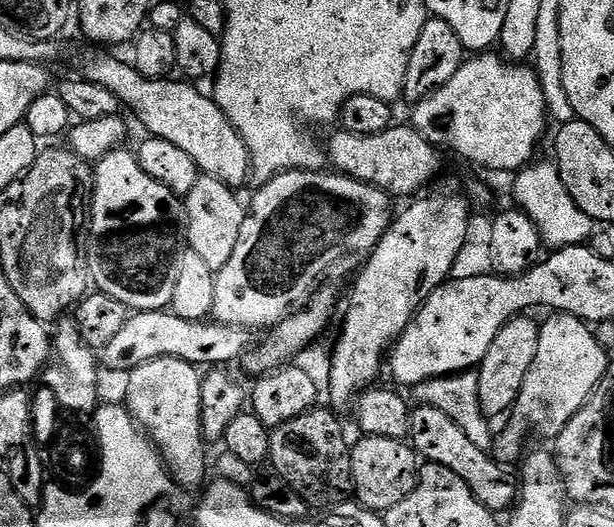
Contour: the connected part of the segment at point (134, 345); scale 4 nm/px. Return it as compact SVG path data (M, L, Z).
M171 310L134 311L123 330L119 330L119 334L115 334L115 338L111 338L109 345L104 348L103 364L111 371L122 374L143 366L143 362L151 362L164 356L180 356L188 364L198 366L229 366L232 360L240 361L250 351L249 336L250 329L205 320L184 320Z

